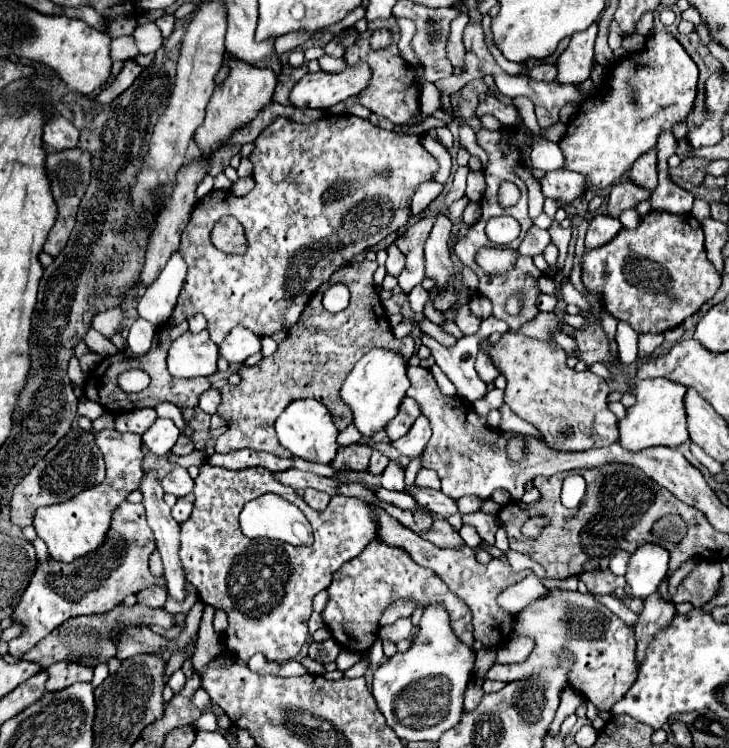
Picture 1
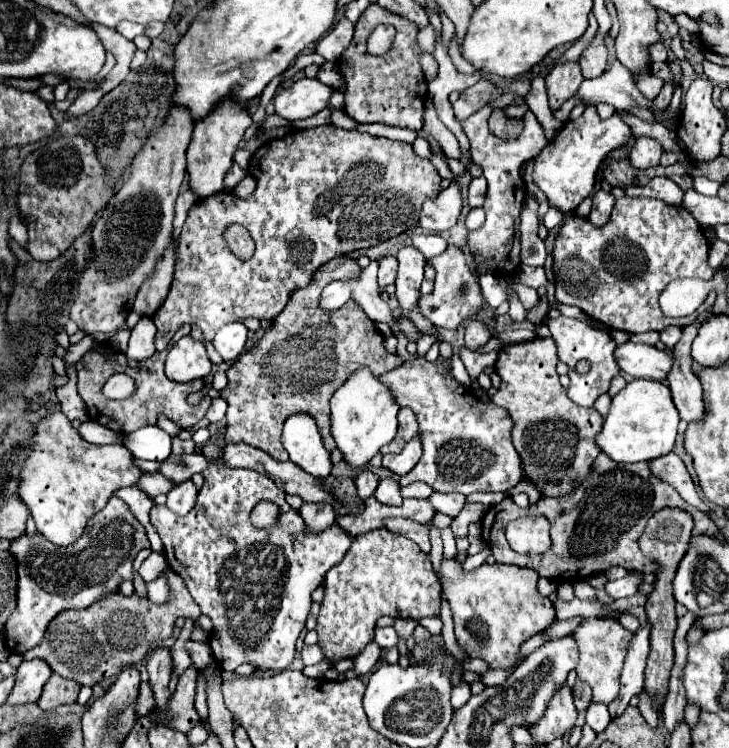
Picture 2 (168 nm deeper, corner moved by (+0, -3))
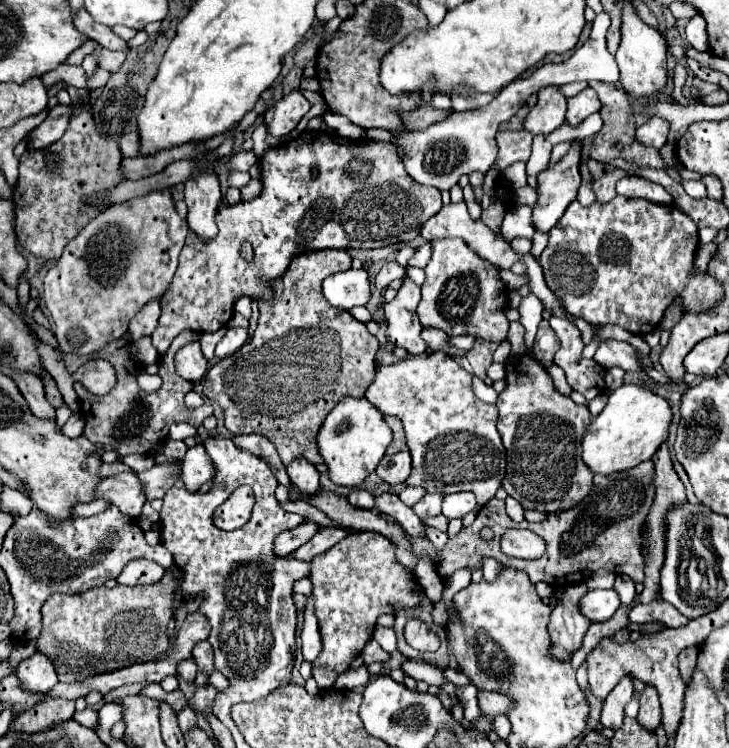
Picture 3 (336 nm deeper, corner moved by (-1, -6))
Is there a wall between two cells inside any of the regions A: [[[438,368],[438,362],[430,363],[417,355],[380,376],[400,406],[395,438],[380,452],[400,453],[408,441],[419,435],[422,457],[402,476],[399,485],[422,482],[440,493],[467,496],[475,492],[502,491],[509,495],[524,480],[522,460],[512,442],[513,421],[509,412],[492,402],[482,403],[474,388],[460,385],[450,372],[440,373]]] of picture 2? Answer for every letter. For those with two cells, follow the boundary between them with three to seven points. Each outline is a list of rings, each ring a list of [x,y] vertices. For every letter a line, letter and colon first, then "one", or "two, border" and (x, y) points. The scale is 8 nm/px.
A: two, border (400, 408), (407, 406), (412, 411), (416, 417), (418, 434)

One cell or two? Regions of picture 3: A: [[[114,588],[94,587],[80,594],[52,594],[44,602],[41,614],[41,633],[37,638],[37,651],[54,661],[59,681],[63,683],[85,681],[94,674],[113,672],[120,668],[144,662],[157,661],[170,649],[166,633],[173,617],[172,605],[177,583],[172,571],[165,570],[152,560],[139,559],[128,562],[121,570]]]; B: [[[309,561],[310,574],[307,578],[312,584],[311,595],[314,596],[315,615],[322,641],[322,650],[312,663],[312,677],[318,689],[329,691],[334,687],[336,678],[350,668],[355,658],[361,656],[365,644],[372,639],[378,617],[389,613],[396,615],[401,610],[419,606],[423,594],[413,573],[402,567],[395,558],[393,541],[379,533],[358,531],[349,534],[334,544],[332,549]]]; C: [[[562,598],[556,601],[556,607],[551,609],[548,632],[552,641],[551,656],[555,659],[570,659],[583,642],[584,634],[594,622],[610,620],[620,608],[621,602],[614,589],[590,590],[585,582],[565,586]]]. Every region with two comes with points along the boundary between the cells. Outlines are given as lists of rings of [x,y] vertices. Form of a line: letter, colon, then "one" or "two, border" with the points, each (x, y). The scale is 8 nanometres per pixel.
A: two, border (165, 570), (153, 583), (132, 586), (118, 585)
B: one
C: two, border (588, 588), (579, 598), (578, 609), (590, 623)

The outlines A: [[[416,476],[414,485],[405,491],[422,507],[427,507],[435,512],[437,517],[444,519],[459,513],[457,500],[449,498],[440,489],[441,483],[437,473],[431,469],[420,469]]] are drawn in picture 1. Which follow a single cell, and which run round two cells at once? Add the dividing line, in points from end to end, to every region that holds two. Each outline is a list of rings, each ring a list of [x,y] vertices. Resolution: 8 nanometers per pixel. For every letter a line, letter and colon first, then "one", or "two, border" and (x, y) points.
A: two, border (414, 485), (427, 487), (439, 489)

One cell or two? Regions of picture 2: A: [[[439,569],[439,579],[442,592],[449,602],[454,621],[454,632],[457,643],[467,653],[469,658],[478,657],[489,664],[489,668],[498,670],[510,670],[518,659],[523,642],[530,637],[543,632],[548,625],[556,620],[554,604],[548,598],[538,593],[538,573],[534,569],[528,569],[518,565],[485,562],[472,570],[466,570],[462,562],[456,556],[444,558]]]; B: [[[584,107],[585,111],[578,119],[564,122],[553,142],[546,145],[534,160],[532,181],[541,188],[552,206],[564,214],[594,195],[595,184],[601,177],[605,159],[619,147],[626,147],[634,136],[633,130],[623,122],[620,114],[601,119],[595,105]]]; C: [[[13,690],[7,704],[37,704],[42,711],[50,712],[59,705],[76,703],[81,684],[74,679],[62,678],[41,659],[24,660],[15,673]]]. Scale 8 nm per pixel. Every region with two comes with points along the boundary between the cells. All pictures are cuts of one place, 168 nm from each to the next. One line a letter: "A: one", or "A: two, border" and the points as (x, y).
A: one
B: one
C: two, border (53, 672), (44, 683), (40, 696), (36, 701), (37, 703)

